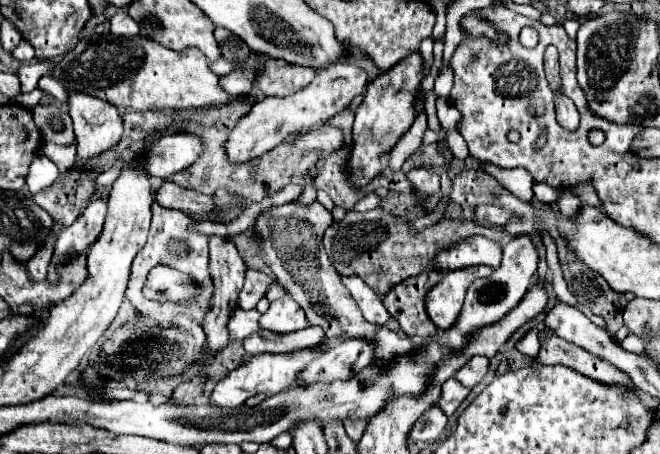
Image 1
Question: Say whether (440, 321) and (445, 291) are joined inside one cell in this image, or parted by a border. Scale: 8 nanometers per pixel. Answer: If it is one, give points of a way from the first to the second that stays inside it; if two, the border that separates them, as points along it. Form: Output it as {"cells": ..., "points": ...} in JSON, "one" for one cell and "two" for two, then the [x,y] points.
{"cells":"one","points":[[445,321]]}

